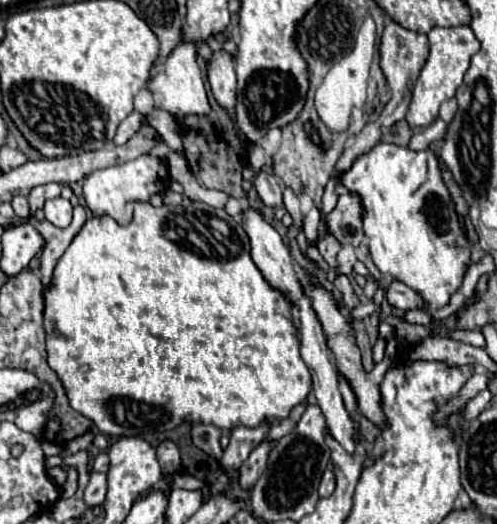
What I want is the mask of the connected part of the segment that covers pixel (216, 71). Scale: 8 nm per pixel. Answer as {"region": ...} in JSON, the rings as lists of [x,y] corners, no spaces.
{"region":[[[226,51],[214,53],[212,61],[208,63],[208,81],[212,87],[212,95],[226,109],[232,121],[236,121],[234,103],[236,103],[236,73],[234,73],[234,59]]]}

